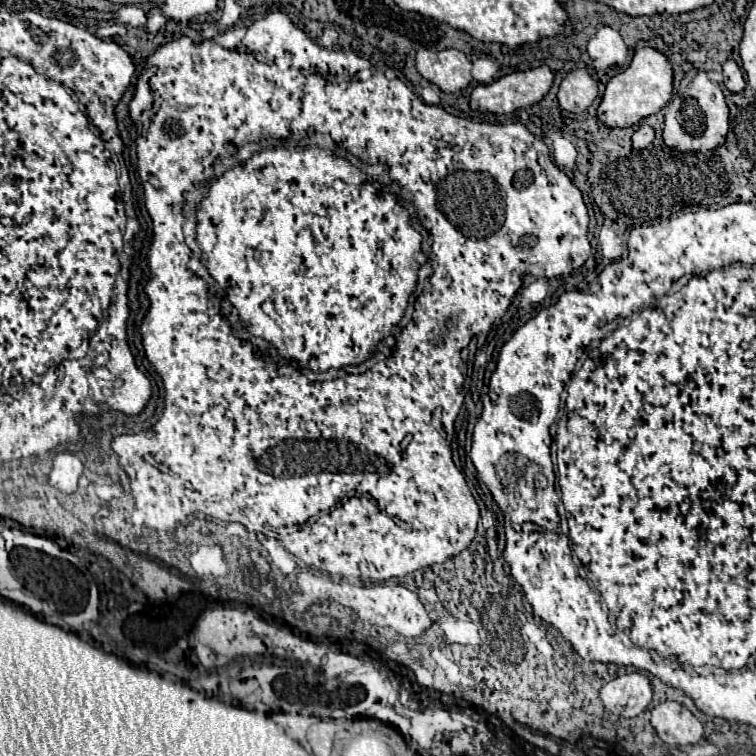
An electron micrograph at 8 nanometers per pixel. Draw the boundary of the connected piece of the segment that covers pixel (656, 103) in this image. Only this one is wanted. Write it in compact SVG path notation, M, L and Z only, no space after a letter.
M651 46L637 48L633 54L633 60L627 70L621 74L613 76L607 82L607 90L603 94L603 102L597 108L597 118L605 122L611 128L625 128L633 126L639 120L659 112L667 102L671 100L673 94L673 66L667 60L667 56Z

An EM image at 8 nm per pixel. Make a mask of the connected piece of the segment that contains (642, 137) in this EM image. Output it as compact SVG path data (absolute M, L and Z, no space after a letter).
M641 124L641 126L635 130L635 134L633 134L633 148L641 150L643 146L649 146L649 144L653 142L653 138L655 138L655 130L653 130L653 126Z

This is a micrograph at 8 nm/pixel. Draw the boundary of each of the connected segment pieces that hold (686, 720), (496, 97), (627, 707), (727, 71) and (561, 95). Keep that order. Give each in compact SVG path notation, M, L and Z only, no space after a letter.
M661 702L651 710L651 724L665 744L695 744L703 736L701 722L681 702Z
M537 66L531 70L517 70L511 74L505 74L491 84L479 84L471 92L471 108L481 110L481 112L493 112L493 114L507 114L513 110L519 110L523 106L539 102L551 88L553 84L553 72L549 66Z
M629 672L629 674L619 674L615 680L607 682L601 688L601 700L607 710L611 710L617 716L633 718L647 710L651 704L651 682L645 674L639 672Z
M727 60L723 64L723 82L731 92L739 92L745 88L745 80L743 80L743 72L737 66L735 60Z
M575 68L563 78L557 98L561 108L579 114L587 110L597 98L597 82L585 68Z

